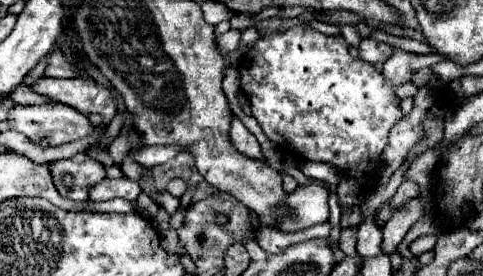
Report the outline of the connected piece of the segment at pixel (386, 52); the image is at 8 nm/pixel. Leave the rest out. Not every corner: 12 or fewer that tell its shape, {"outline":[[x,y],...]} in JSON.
{"outline":[[364,38],[360,58],[372,64],[386,62],[392,46]]}

